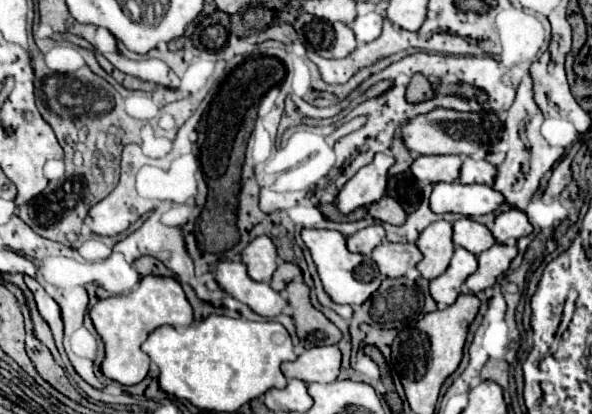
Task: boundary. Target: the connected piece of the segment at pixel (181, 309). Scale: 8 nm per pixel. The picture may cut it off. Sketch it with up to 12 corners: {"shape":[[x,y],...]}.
{"shape":[[143,277],[89,315],[105,343],[105,377],[137,385],[151,359],[141,343],[161,325],[187,327],[179,281]]}

